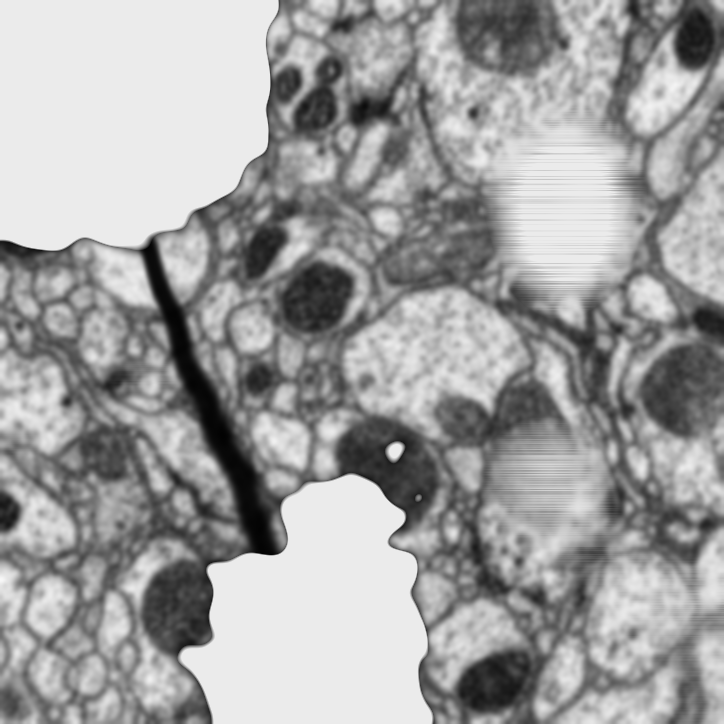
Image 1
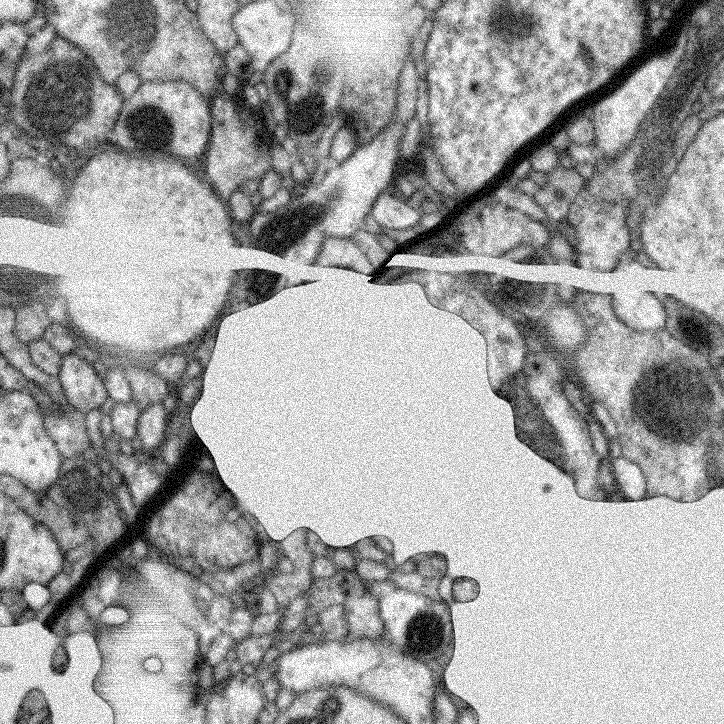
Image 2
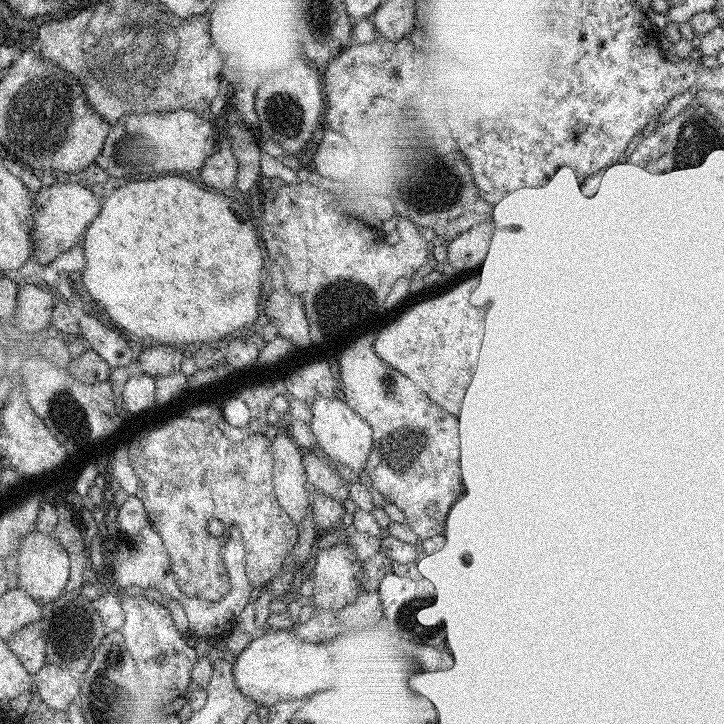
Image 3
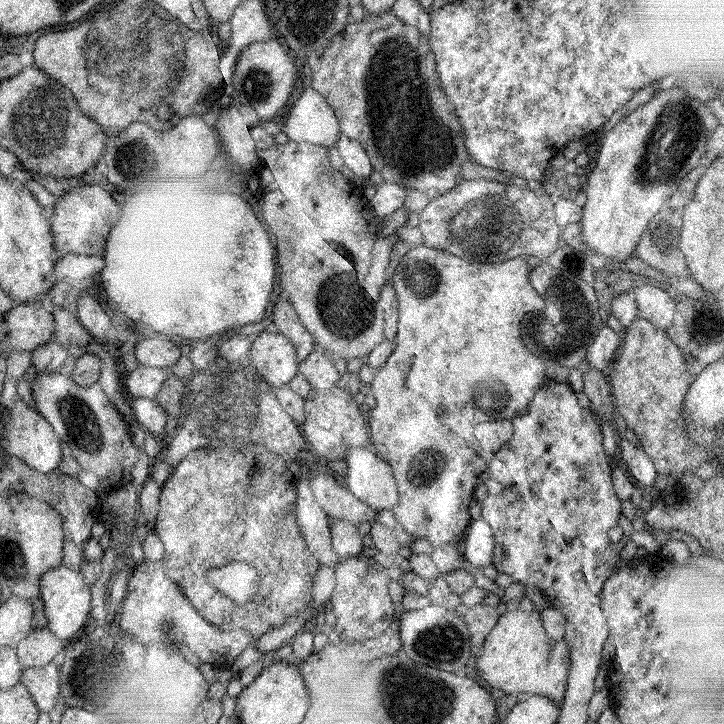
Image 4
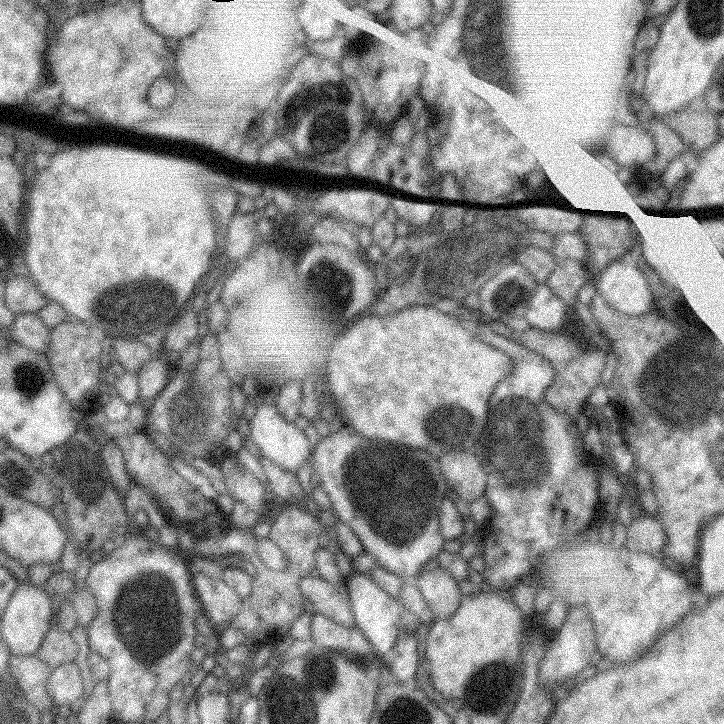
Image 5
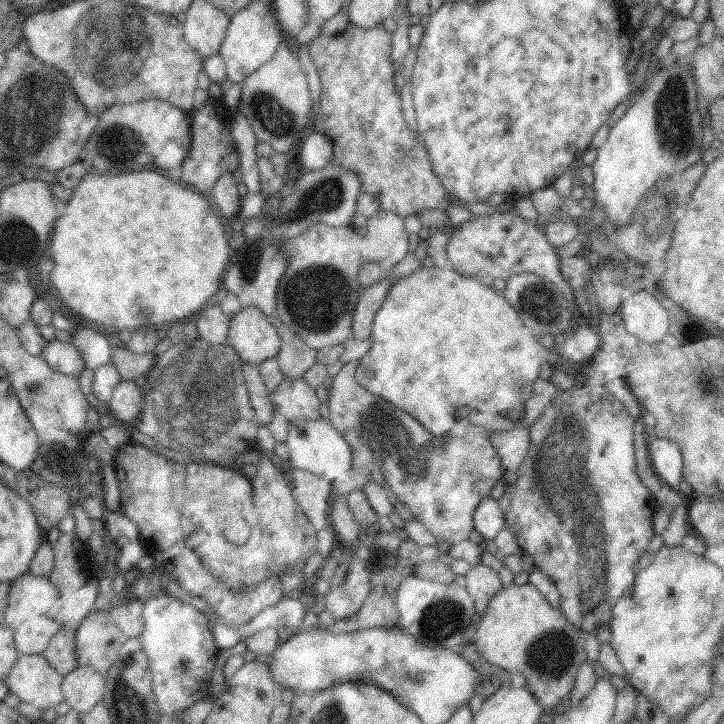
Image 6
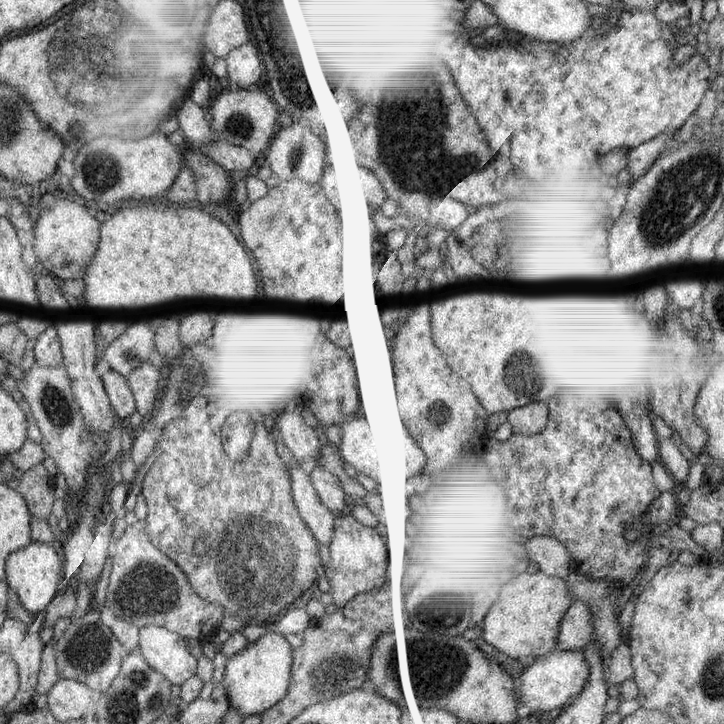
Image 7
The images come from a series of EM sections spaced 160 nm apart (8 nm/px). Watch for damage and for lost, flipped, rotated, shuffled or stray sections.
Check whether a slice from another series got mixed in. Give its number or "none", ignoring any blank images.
none

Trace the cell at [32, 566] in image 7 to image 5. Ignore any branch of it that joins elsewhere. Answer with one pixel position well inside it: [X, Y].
[26, 623]

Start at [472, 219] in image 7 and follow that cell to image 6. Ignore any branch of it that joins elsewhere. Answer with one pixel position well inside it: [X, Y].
[503, 244]

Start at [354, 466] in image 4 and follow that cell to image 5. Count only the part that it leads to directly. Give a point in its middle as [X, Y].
[281, 442]

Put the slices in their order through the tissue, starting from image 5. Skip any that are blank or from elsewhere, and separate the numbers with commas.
5, 1, 2, 6, 3, 4, 7

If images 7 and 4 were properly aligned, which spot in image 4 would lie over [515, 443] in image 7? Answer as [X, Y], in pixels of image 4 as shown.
[502, 487]

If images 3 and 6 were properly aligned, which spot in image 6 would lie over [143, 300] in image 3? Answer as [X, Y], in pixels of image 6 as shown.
[118, 291]

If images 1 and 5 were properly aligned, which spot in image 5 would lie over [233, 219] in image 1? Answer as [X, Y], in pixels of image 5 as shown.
[243, 196]

